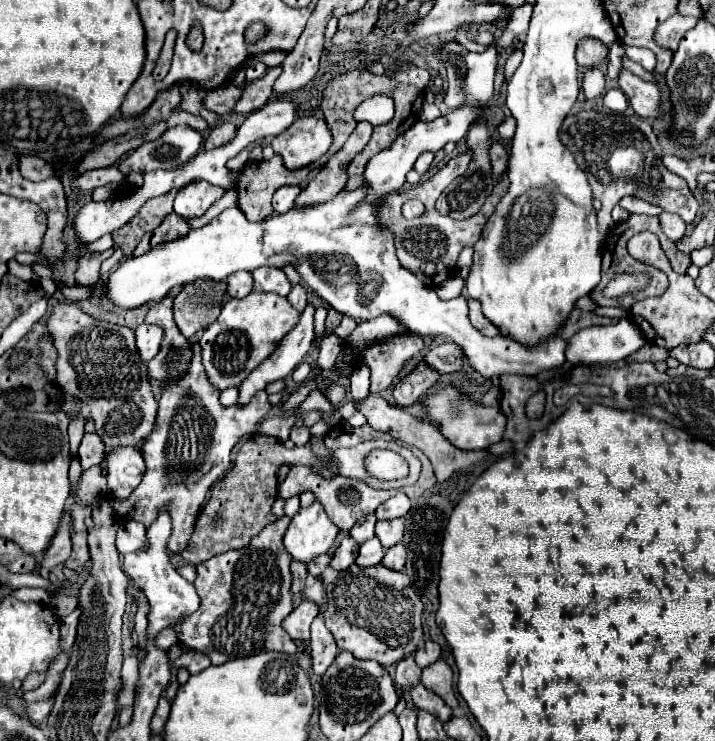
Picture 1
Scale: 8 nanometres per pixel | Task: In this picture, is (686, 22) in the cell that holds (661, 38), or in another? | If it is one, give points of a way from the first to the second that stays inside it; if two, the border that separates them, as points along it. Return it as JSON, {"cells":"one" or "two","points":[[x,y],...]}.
{"cells":"one","points":[[662,37]]}

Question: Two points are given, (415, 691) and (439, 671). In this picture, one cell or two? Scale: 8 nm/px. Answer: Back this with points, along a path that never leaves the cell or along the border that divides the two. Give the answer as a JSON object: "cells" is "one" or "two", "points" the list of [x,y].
{"cells":"two","points":[[420,683],[424,685],[424,688],[430,690],[430,692],[437,694],[451,709],[456,710]]}

